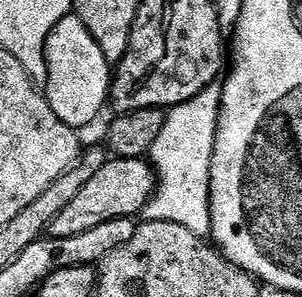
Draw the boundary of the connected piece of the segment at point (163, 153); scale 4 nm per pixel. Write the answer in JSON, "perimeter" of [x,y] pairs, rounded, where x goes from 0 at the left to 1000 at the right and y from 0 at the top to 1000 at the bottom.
{"perimeter":[[[728,276],[702,279],[672,300],[672,313],[632,327],[632,340],[556,364],[540,434],[490,519],[520,593],[520,640],[480,694],[474,724],[483,741],[579,744],[579,758],[606,758],[606,771],[632,771],[649,791],[679,798],[695,788],[692,613],[732,377],[732,296]]]}

